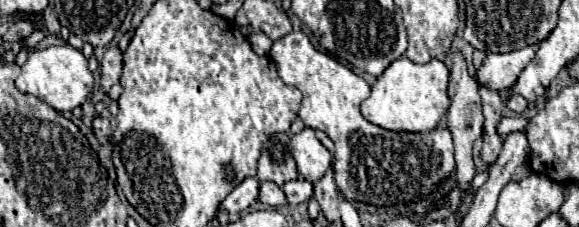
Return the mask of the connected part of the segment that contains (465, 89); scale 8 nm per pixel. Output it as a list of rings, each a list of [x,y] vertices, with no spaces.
[[[454,51],[452,55],[452,69],[450,69],[450,77],[454,83],[454,89],[456,89],[456,95],[452,99],[452,105],[448,109],[448,127],[450,127],[450,133],[454,137],[454,145],[456,145],[456,181],[468,189],[468,183],[472,181],[474,173],[476,173],[476,167],[474,167],[474,161],[472,161],[472,145],[474,141],[482,135],[482,123],[484,123],[484,115],[482,115],[482,103],[480,103],[480,93],[478,93],[478,83],[474,77],[468,75],[468,69],[466,69],[466,61],[464,61],[464,55],[460,51]]]

